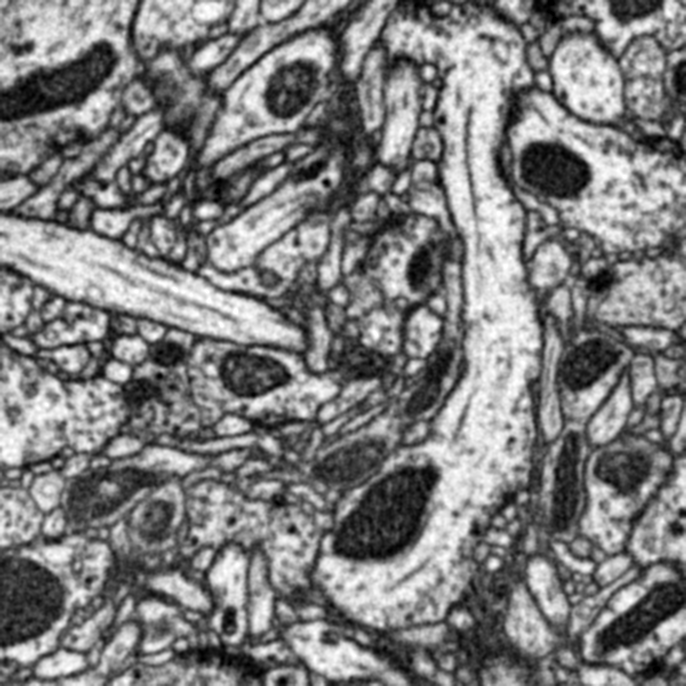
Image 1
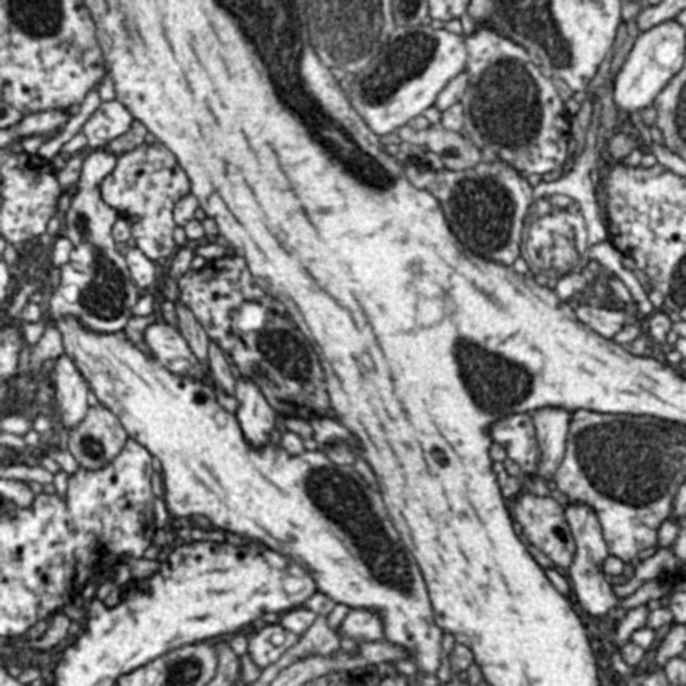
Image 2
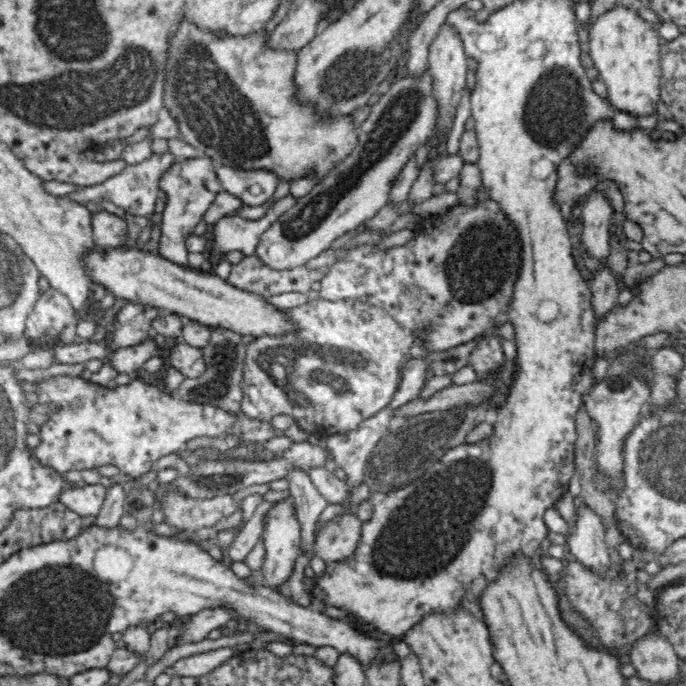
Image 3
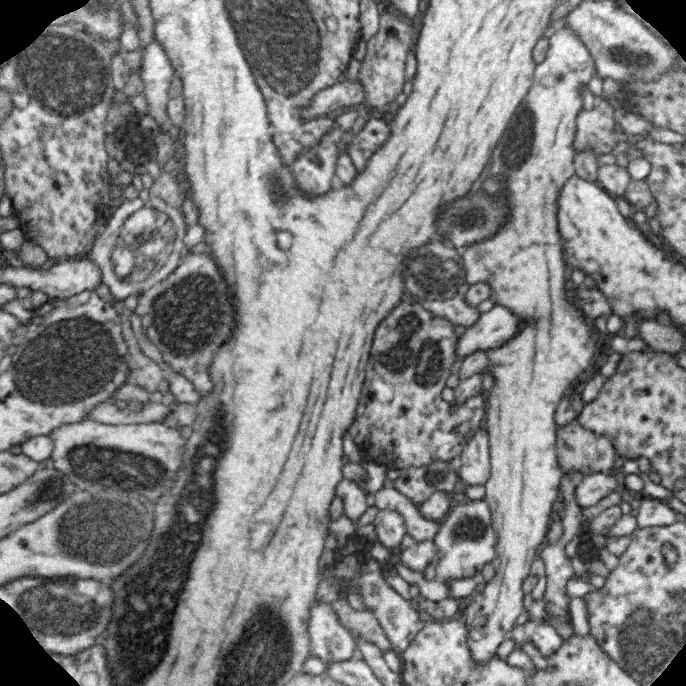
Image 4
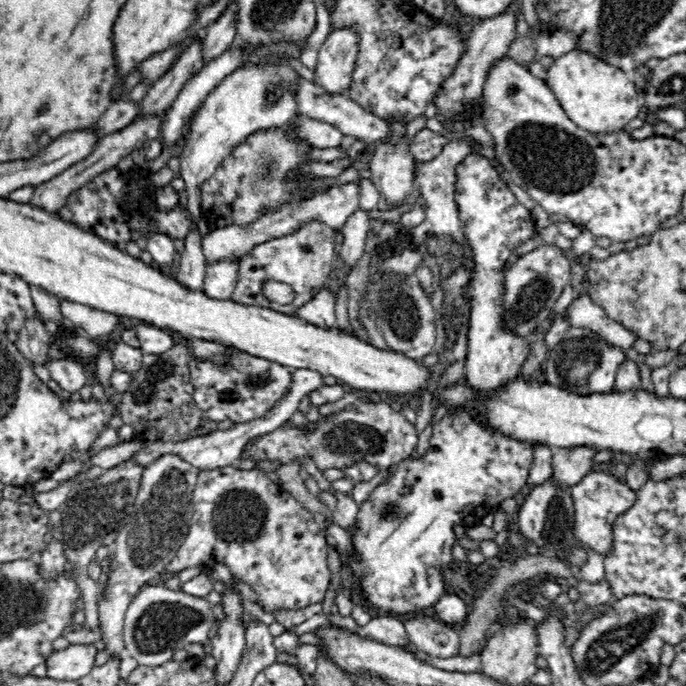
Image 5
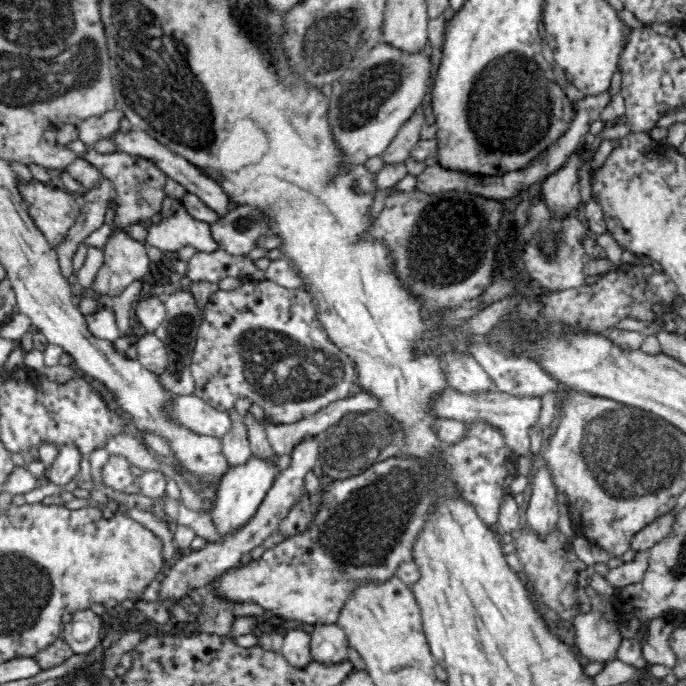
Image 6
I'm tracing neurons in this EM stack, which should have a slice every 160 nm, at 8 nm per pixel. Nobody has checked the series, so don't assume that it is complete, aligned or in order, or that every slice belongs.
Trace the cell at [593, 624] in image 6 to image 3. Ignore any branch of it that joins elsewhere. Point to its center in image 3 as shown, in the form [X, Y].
[654, 660]

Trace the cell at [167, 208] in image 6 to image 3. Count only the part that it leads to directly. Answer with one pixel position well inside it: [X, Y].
[231, 234]

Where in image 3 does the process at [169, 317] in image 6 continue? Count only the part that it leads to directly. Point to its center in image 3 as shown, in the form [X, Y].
[220, 386]

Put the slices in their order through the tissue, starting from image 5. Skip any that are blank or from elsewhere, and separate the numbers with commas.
5, 1, 3, 6, 4, 2

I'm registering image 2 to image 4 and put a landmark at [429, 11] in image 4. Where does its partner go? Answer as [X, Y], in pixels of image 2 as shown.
[568, 619]

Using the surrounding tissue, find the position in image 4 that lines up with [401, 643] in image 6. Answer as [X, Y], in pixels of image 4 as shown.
[546, 104]

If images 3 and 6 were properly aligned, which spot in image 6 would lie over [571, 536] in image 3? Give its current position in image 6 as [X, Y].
[520, 533]

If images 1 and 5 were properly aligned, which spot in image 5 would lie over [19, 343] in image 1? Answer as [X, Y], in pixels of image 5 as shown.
[19, 347]

